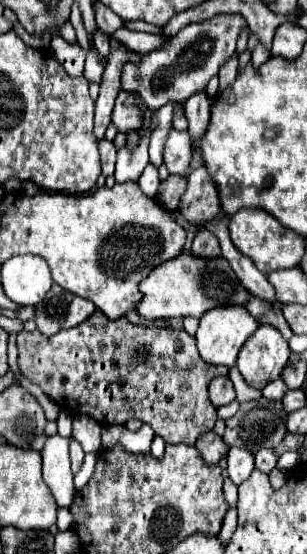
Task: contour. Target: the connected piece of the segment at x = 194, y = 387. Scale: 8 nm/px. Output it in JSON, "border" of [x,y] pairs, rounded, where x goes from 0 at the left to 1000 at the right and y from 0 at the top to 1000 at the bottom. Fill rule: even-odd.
{"border":[[[313,558],[313,565],[300,565],[274,587],[254,587],[248,594],[208,594],[169,608],[143,608],[130,597],[72,597],[52,612],[52,623],[59,662],[104,691],[117,691],[202,738],[287,749],[326,767],[410,764],[443,753],[482,764],[541,800],[632,803],[645,774],[684,778],[707,760],[707,736],[684,727],[671,702],[697,681],[743,677],[743,666],[651,652],[651,637],[638,637],[638,612],[599,594],[430,587],[410,572],[365,579],[339,572],[326,558]]]}

